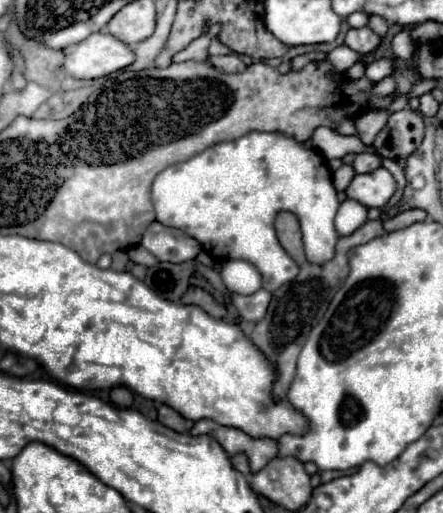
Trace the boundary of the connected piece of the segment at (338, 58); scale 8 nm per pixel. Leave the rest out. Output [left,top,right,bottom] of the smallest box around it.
[327,45,361,71]

